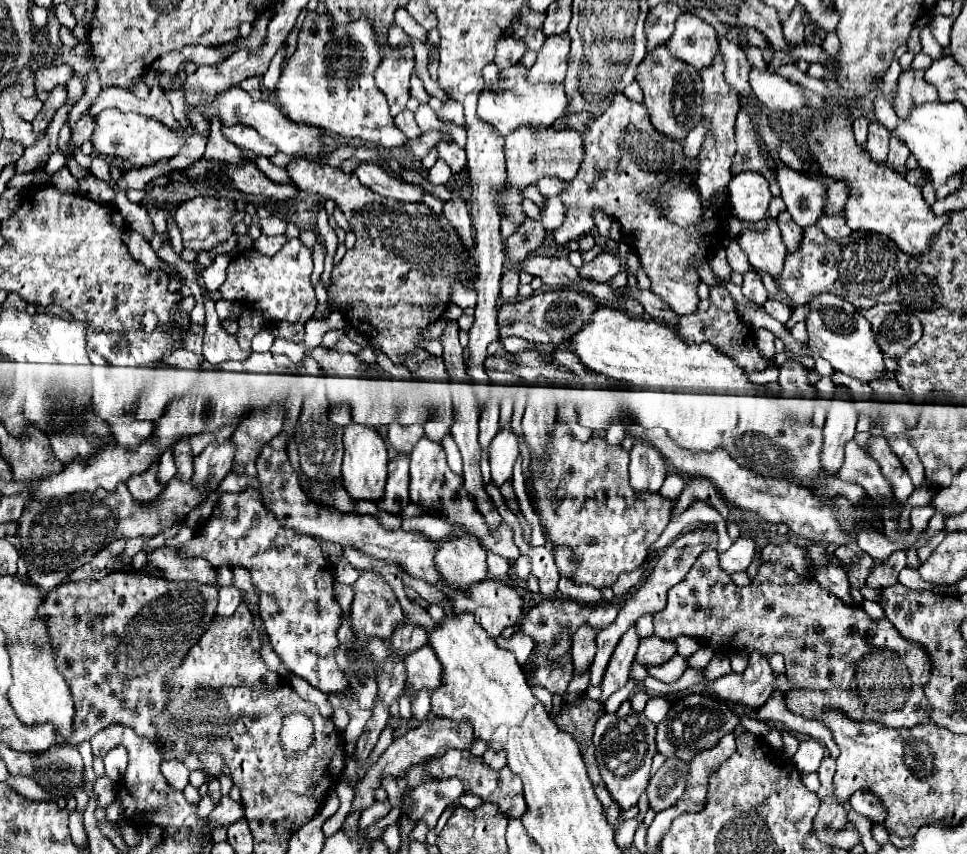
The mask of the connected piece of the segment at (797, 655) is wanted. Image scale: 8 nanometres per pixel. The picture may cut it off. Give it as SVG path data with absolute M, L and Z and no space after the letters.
M714 549L704 551L686 579L670 591L666 609L654 615L654 635L668 641L688 635L698 641L708 641L704 645L710 647L746 649L748 653L760 651L762 655L780 653L786 661L786 675L796 683L794 691L786 697L786 707L808 719L818 719L822 711L834 707L854 721L870 719L892 729L902 729L926 723L932 709L924 695L924 685L930 679L930 657L920 645L902 639L888 619L872 621L864 609L844 605L814 579L802 581L794 571L776 575L772 565L762 565L754 583L748 587L736 587L730 575L718 567L718 551Z

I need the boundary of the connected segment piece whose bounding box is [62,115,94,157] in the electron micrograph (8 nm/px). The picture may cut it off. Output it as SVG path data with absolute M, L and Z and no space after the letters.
M82 115L80 121L72 129L72 143L68 143L68 149L62 151L62 155L72 157L74 149L82 147L84 141L90 141L90 135L94 133L94 117L92 115Z

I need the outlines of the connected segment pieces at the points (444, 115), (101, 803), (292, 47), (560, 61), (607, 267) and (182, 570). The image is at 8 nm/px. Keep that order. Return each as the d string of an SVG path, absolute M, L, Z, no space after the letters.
M444 101L442 109L436 113L436 117L438 117L442 123L452 123L452 125L458 125L458 127L466 129L462 105L456 103L456 101Z
M106 775L98 778L93 785L98 807L108 807L117 797L116 785Z
M304 8L300 15L298 16L298 19L296 21L296 25L294 26L294 29L291 31L291 33L288 35L286 39L287 47L286 47L286 53L283 59L283 62L281 64L281 69L283 69L284 64L286 61L294 54L296 50L296 45L297 45L297 38L298 38L298 33L300 32L300 29L302 27L302 24L304 22L304 19L307 16L307 9Z
M560 33L546 37L536 63L528 71L530 83L562 83L566 75L566 57L570 51L570 35Z
M600 253L592 263L584 263L584 267L578 273L584 279L594 279L596 283L608 283L620 271L622 271L622 261L616 255Z
M162 547L148 555L148 563L156 565L164 577L172 581L200 581L216 585L216 569L202 557L182 559L176 555L176 549Z

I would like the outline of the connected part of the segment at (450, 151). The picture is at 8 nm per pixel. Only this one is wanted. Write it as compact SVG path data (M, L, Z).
M442 141L436 145L436 149L438 149L438 155L450 165L450 169L454 173L458 173L466 165L466 151L462 147L458 147L456 143L444 143Z

